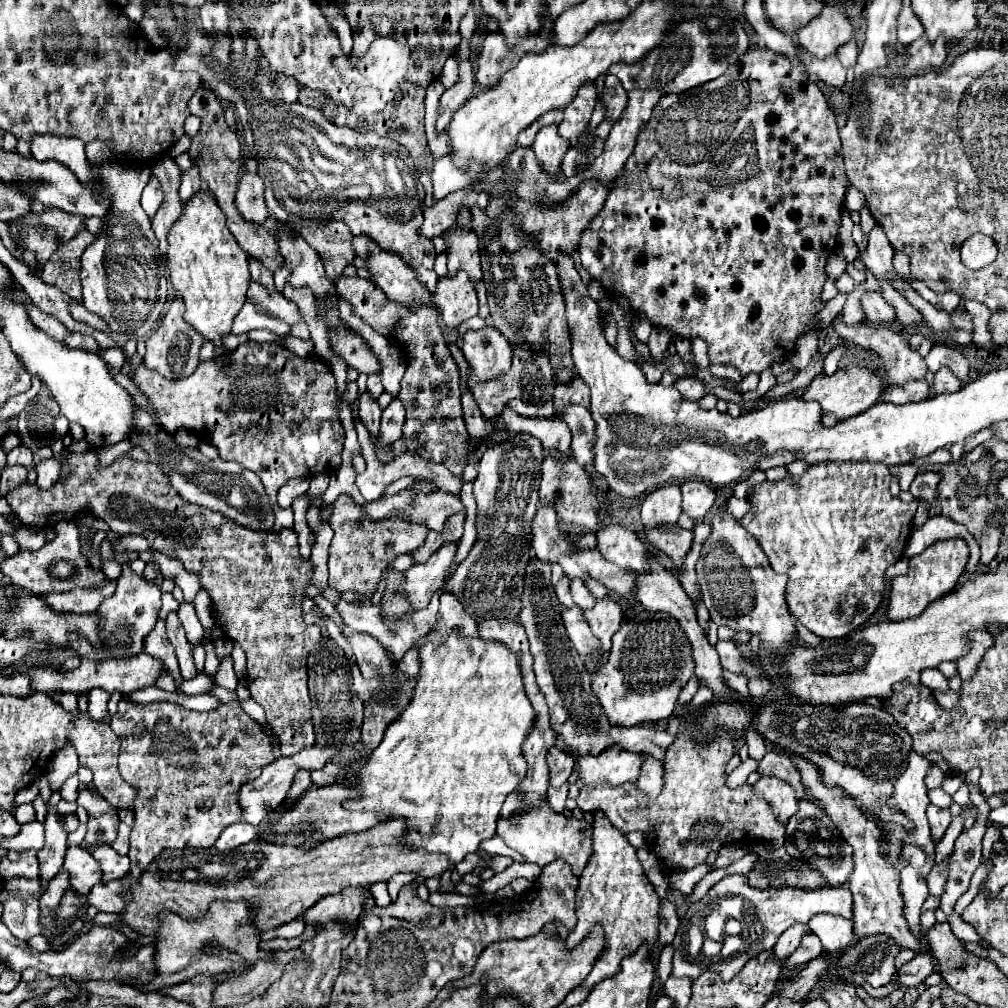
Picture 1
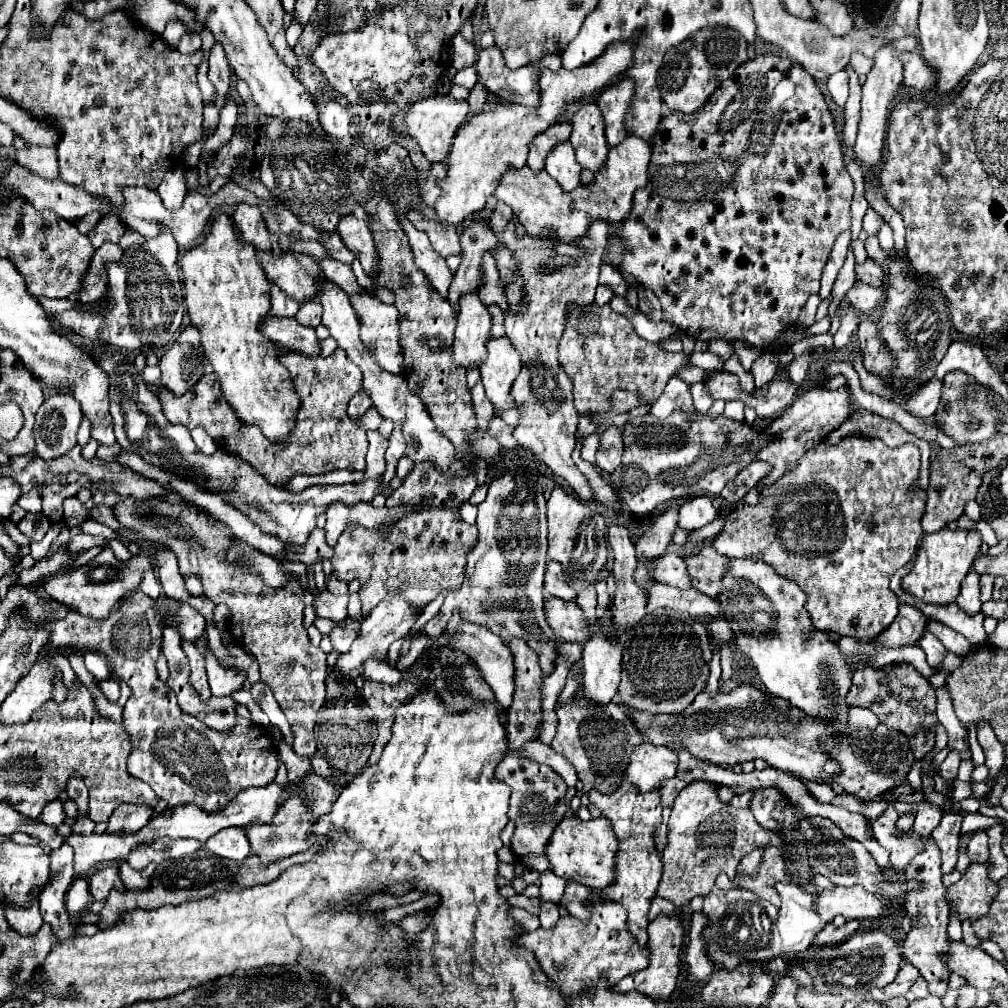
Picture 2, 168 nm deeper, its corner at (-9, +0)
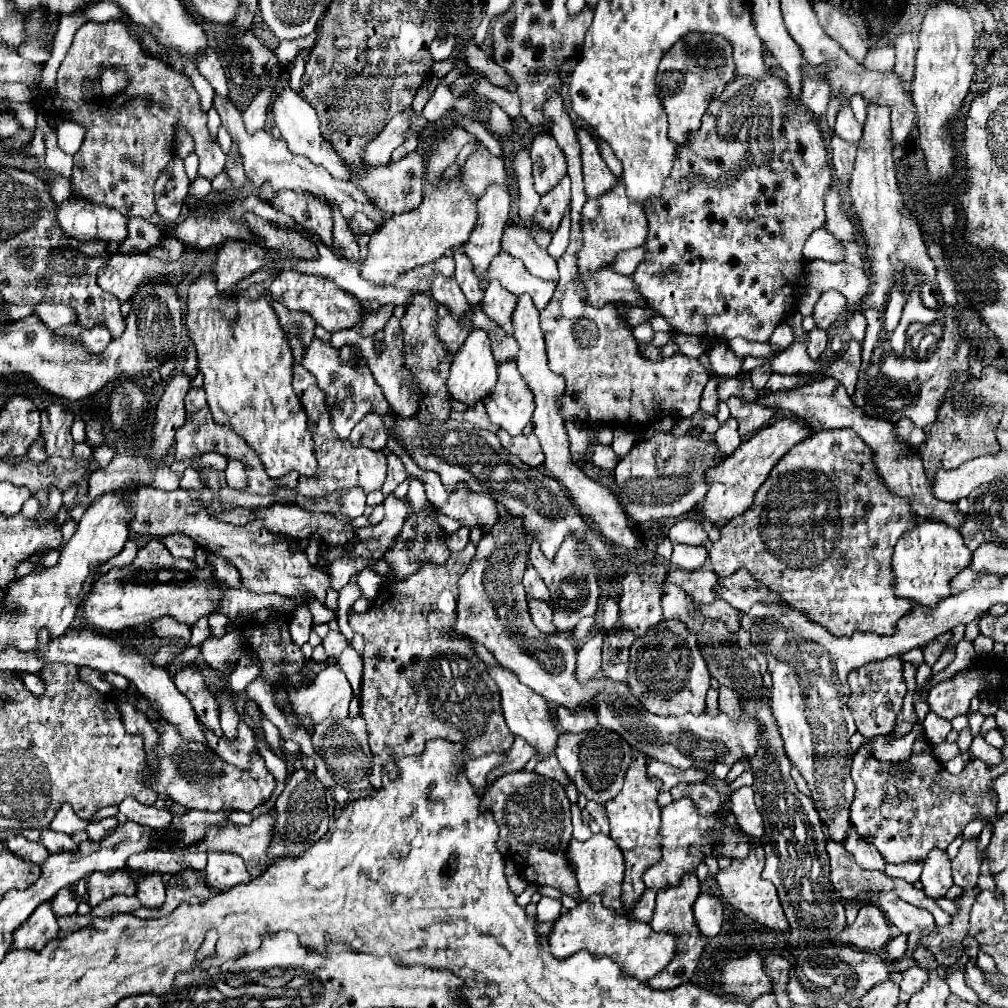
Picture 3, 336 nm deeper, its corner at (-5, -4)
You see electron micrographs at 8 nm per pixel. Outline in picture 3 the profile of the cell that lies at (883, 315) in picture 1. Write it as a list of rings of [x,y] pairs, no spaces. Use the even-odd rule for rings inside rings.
[[[837,290],[823,292],[819,302],[815,304],[815,310],[813,310],[817,326],[827,330],[833,322],[837,322],[841,318],[845,308],[847,308],[847,300],[845,300],[845,296],[841,292],[837,292]]]

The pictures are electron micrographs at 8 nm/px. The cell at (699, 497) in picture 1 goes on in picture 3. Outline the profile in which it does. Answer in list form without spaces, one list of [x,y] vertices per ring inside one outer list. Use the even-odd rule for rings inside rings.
[[[679,520],[669,528],[669,540],[675,544],[705,544],[707,542],[707,532],[699,520]]]

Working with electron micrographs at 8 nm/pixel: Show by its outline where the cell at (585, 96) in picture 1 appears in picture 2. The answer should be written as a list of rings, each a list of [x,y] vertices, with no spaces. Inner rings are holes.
[[[595,104],[581,106],[571,118],[571,126],[573,126],[573,132],[569,142],[575,148],[577,162],[591,172],[601,170],[605,166],[609,148],[605,142],[603,118],[599,108]]]

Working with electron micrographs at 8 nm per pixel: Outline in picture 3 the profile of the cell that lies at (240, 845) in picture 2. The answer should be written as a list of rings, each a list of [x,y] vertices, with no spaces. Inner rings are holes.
[[[209,852],[205,866],[205,880],[215,888],[231,888],[241,882],[249,882],[249,874],[241,856],[231,852]]]

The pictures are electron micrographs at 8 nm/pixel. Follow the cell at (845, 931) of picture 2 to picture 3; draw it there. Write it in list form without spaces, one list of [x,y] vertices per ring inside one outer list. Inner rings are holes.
[[[865,904],[859,908],[859,914],[857,914],[857,920],[847,926],[849,932],[839,936],[843,944],[851,944],[859,950],[881,950],[885,946],[885,942],[891,938],[891,930],[889,930],[889,924],[885,920],[885,916],[881,914],[879,908],[871,906],[871,904]]]

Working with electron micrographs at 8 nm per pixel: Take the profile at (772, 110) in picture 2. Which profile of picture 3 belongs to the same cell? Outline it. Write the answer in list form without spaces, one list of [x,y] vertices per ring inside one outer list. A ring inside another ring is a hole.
[[[769,72],[763,80],[753,78],[735,78],[731,80],[723,94],[713,98],[709,104],[703,124],[697,132],[687,134],[689,140],[677,146],[675,158],[673,158],[673,170],[669,172],[663,194],[655,200],[651,200],[645,206],[645,216],[649,224],[647,240],[643,244],[645,248],[645,260],[637,266],[637,270],[631,274],[635,284],[639,286],[639,292],[649,302],[649,306],[659,312],[673,330],[681,334],[693,334],[703,338],[721,338],[721,340],[733,340],[737,336],[753,342],[767,342],[773,334],[773,330],[789,316],[791,310],[795,310],[805,294],[807,282],[805,282],[805,258],[803,258],[803,244],[807,242],[809,234],[813,230],[825,228],[825,192],[831,188],[833,182],[833,170],[827,160],[827,148],[823,142],[823,134],[819,128],[819,120],[803,106],[803,102],[793,102],[789,94],[789,86],[785,80]]]

